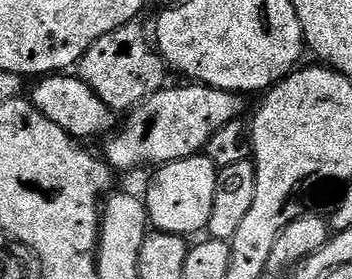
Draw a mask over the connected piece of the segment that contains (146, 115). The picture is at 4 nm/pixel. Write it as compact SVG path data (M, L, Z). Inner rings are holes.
M200 84L181 85L185 86L170 85L143 100L124 115L125 123L122 126L120 123L104 139L103 158L114 171L137 170L140 166L160 168L175 160L200 155L219 128L242 117L246 99L237 91Z

